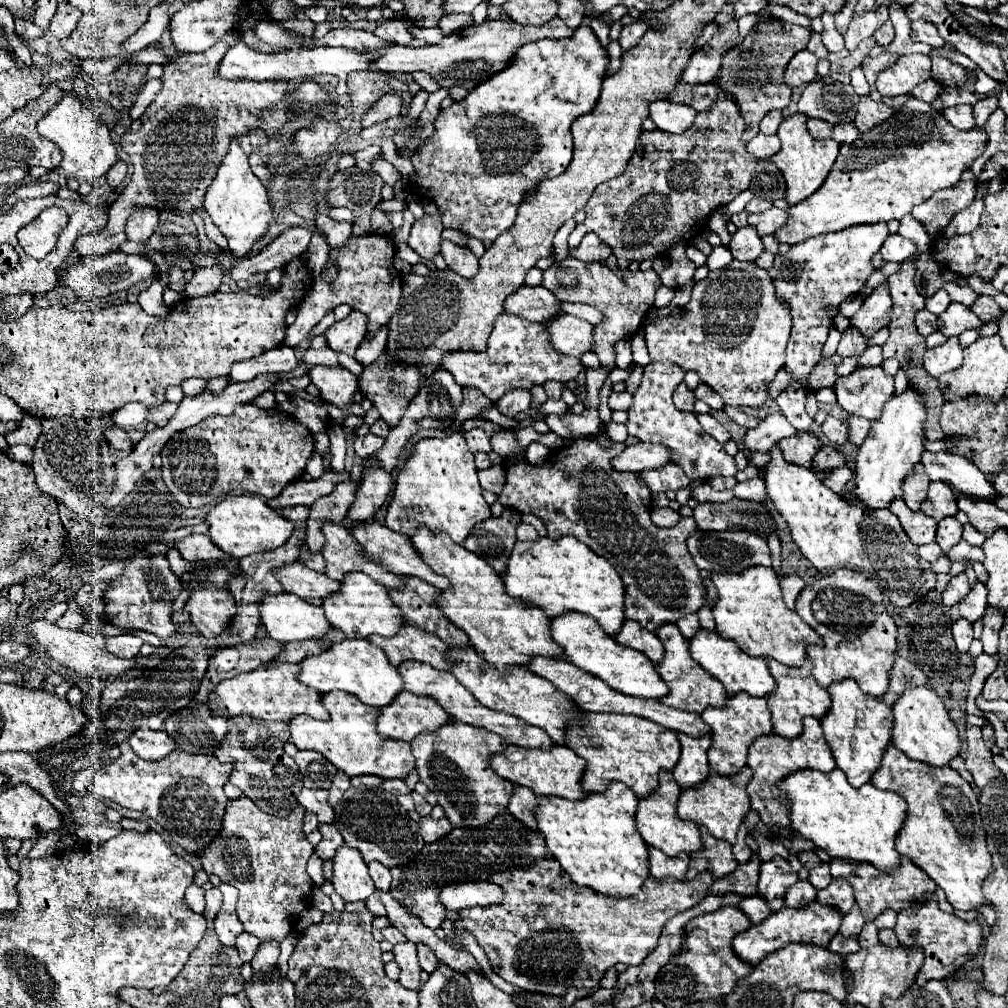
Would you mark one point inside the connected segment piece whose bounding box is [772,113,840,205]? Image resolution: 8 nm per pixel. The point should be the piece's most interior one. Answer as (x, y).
(805, 163)

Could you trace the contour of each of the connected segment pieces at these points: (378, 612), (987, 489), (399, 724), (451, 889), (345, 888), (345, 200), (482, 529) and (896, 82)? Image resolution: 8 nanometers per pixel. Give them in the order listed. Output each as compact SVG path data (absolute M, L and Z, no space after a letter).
M348 573L340 587L340 593L330 595L322 601L322 607L330 625L340 629L346 635L346 639L366 639L374 633L382 637L394 637L394 633L398 633L398 629L404 625L404 617L390 599L390 591L384 585L370 579L366 573Z
M924 451L920 463L924 465L930 481L946 481L962 495L982 497L982 499L990 499L990 497L994 499L998 495L984 477L984 473L964 457L944 451L940 453Z
M402 691L394 703L382 709L378 733L386 739L412 741L416 735L438 731L450 721L450 715L432 697L418 697L410 691Z
M470 881L470 883L454 883L446 885L440 891L440 901L446 909L460 911L476 905L492 905L502 899L502 889L488 881Z
M342 845L334 857L332 885L344 901L366 901L376 891L362 855L346 845Z
M336 171L328 185L326 203L330 207L346 207L354 213L354 233L370 231L370 213L380 201L384 181L378 175L364 175L354 171Z
M506 509L502 517L490 517L488 521L478 523L468 535L464 547L490 563L490 567L500 575L502 571L506 571L510 549L514 549L518 525L520 513Z
M922 53L904 55L896 65L878 73L876 89L882 97L898 97L910 93L918 83L930 79L930 57Z

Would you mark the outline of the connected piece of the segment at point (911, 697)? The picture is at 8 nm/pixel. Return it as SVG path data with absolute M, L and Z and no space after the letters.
M914 687L906 689L898 701L894 703L894 729L892 729L892 743L898 747L906 757L914 761L928 763L932 767L946 767L954 757L960 755L960 737L954 721L950 721L948 711L934 689L928 687Z

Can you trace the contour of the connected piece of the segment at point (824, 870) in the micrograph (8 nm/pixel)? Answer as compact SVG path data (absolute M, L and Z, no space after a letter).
M822 863L822 865L814 867L814 869L810 869L810 877L808 877L808 881L810 881L816 889L822 889L822 887L830 885L830 881L832 881L830 867L828 867L826 863Z

